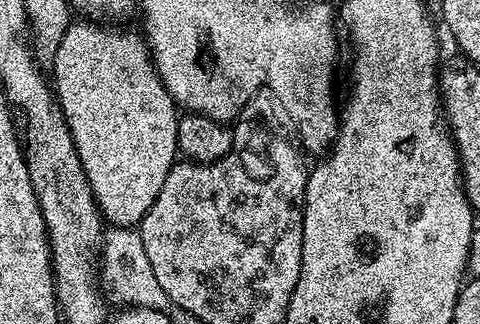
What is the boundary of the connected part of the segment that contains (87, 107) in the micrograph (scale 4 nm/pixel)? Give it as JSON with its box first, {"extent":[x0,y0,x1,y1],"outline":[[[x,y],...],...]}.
{"extent":[53,22,180,226],"outline":[[[99,22],[68,24],[53,57],[53,91],[71,132],[81,166],[91,183],[104,221],[115,226],[135,226],[153,206],[171,167],[177,162],[177,126],[180,113],[175,99],[155,72],[150,51],[142,39],[127,44],[123,36],[110,32]]]}

